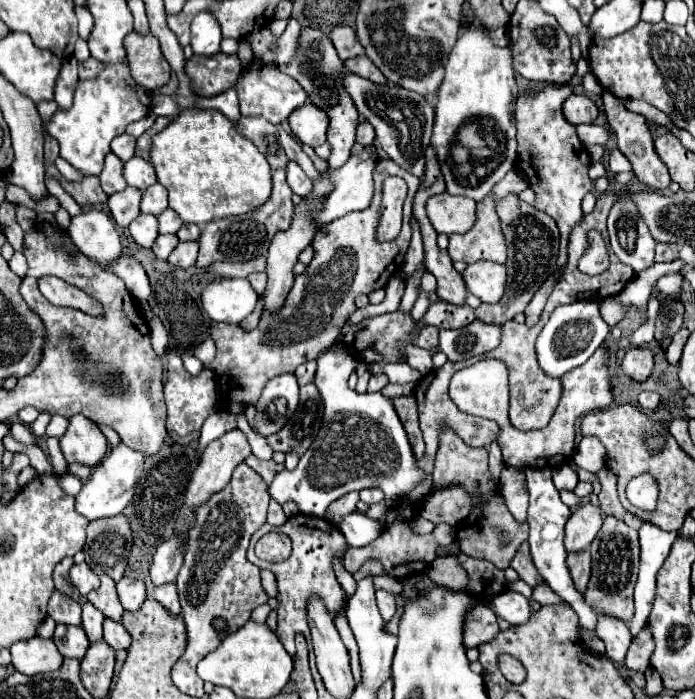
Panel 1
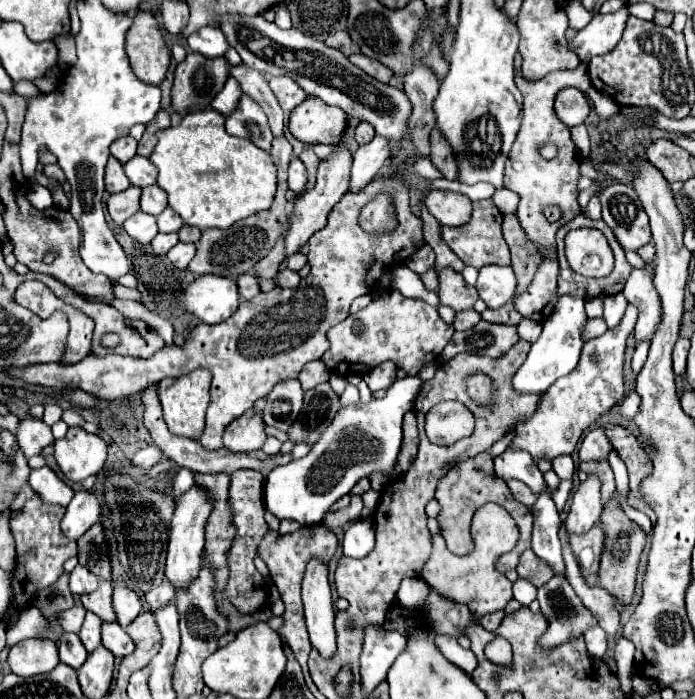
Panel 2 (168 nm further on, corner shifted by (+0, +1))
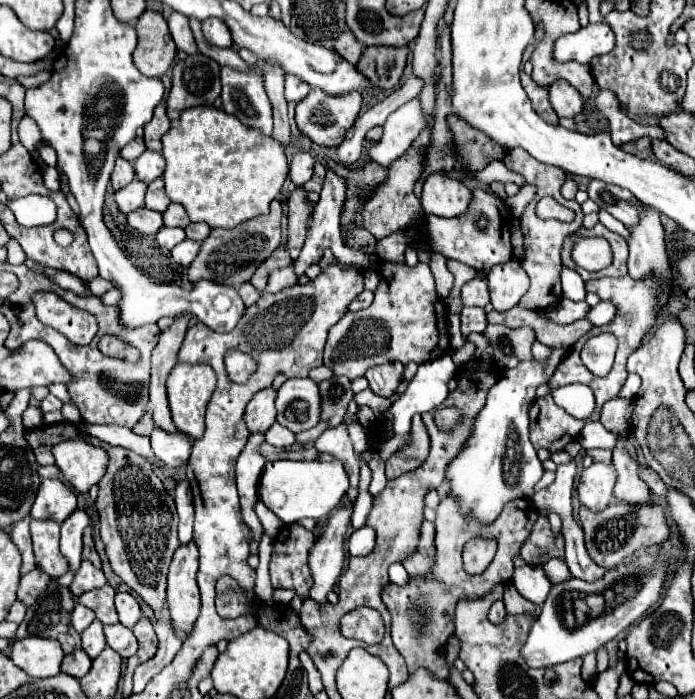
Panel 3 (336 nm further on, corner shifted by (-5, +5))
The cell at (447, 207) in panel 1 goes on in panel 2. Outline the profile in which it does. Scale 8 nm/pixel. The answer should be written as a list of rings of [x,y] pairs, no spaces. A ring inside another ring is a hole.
[[[430,190],[426,194],[426,208],[442,226],[460,226],[468,222],[472,214],[472,202],[468,196],[448,190]]]

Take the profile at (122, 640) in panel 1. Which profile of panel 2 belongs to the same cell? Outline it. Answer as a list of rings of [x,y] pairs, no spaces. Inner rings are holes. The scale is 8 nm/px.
[[[104,622],[102,624],[102,646],[118,658],[124,658],[134,652],[132,638],[126,634],[126,630],[118,622]]]

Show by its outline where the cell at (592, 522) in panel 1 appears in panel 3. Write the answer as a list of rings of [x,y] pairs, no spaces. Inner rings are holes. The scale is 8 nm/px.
[[[591,464],[587,470],[583,470],[577,496],[583,506],[587,506],[591,512],[601,512],[607,508],[607,504],[613,498],[613,486],[615,486],[617,474],[613,466],[607,464]]]

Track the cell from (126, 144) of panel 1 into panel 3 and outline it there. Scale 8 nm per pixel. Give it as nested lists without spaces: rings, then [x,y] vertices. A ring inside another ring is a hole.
[[[135,138],[133,142],[129,142],[127,146],[123,146],[121,148],[121,156],[125,158],[125,160],[129,160],[129,162],[133,162],[135,158],[139,158],[141,154],[143,154],[143,150],[145,150],[145,142],[143,142],[143,138]]]

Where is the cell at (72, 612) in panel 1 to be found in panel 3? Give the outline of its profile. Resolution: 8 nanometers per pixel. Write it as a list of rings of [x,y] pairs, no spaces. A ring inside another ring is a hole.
[[[75,604],[75,610],[71,612],[71,624],[73,624],[73,628],[77,630],[77,632],[83,632],[91,622],[95,620],[95,614],[93,614],[93,610],[89,610],[87,606],[83,606],[83,604]]]

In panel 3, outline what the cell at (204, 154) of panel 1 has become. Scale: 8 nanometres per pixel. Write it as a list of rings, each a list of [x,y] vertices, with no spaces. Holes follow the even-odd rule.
[[[213,106],[183,110],[179,124],[163,136],[161,154],[167,162],[163,180],[169,200],[181,204],[191,222],[205,222],[211,228],[235,228],[249,218],[269,212],[269,204],[279,196],[289,168],[285,150],[273,142],[273,138],[263,136],[259,130],[249,130],[231,114],[225,114]]]

